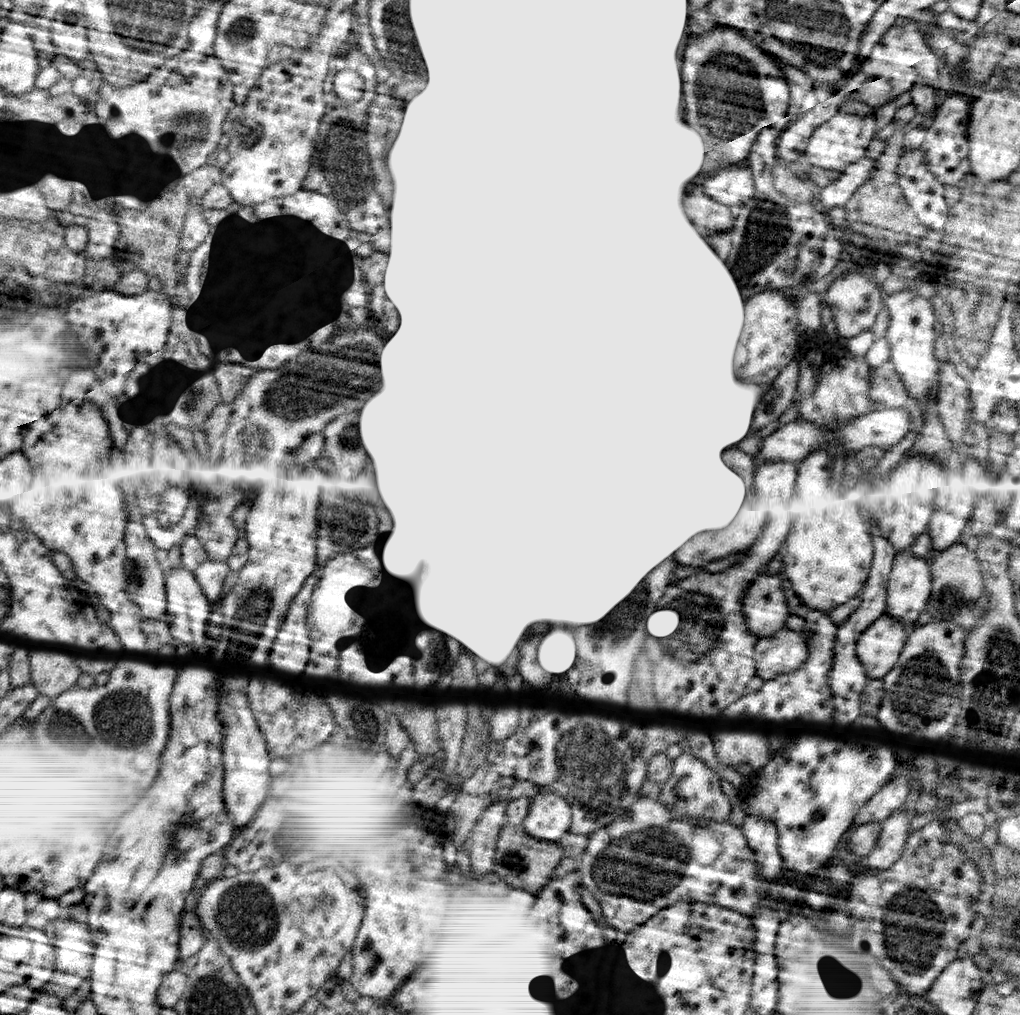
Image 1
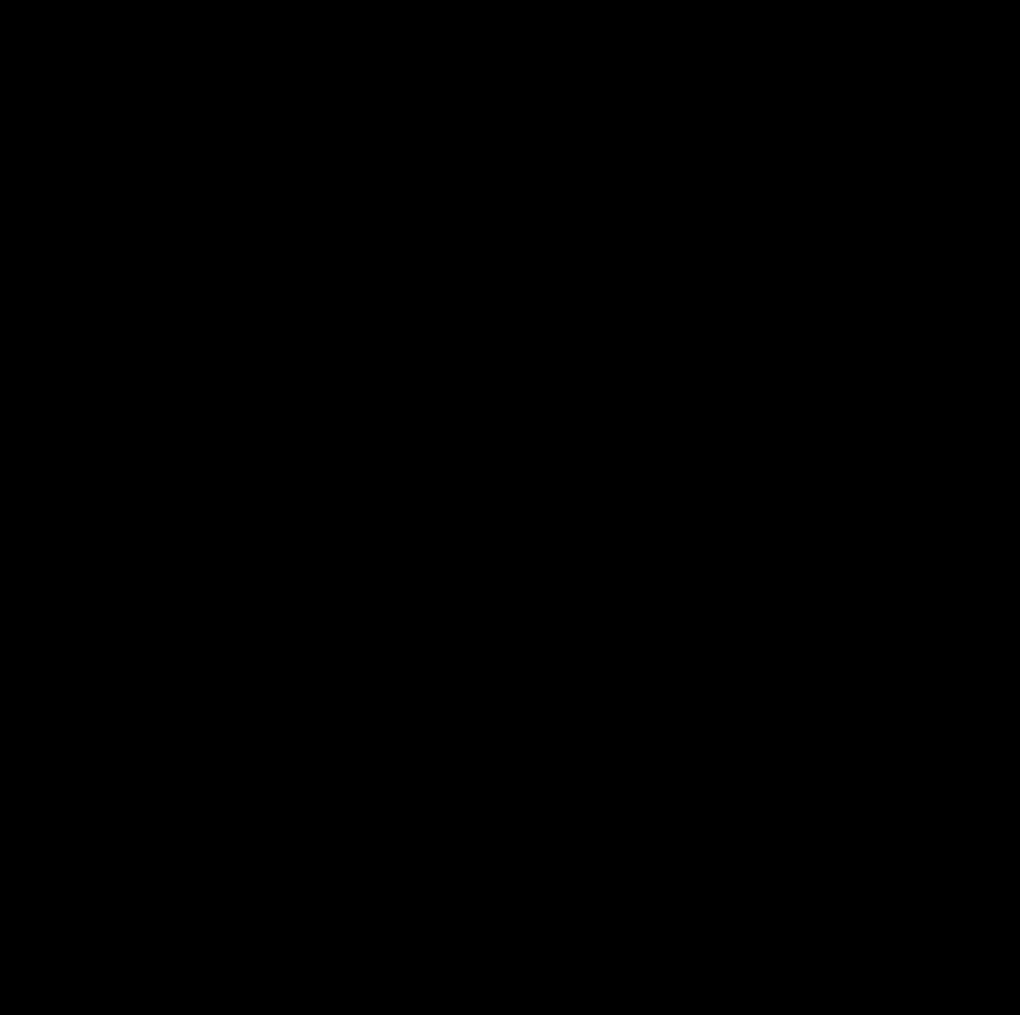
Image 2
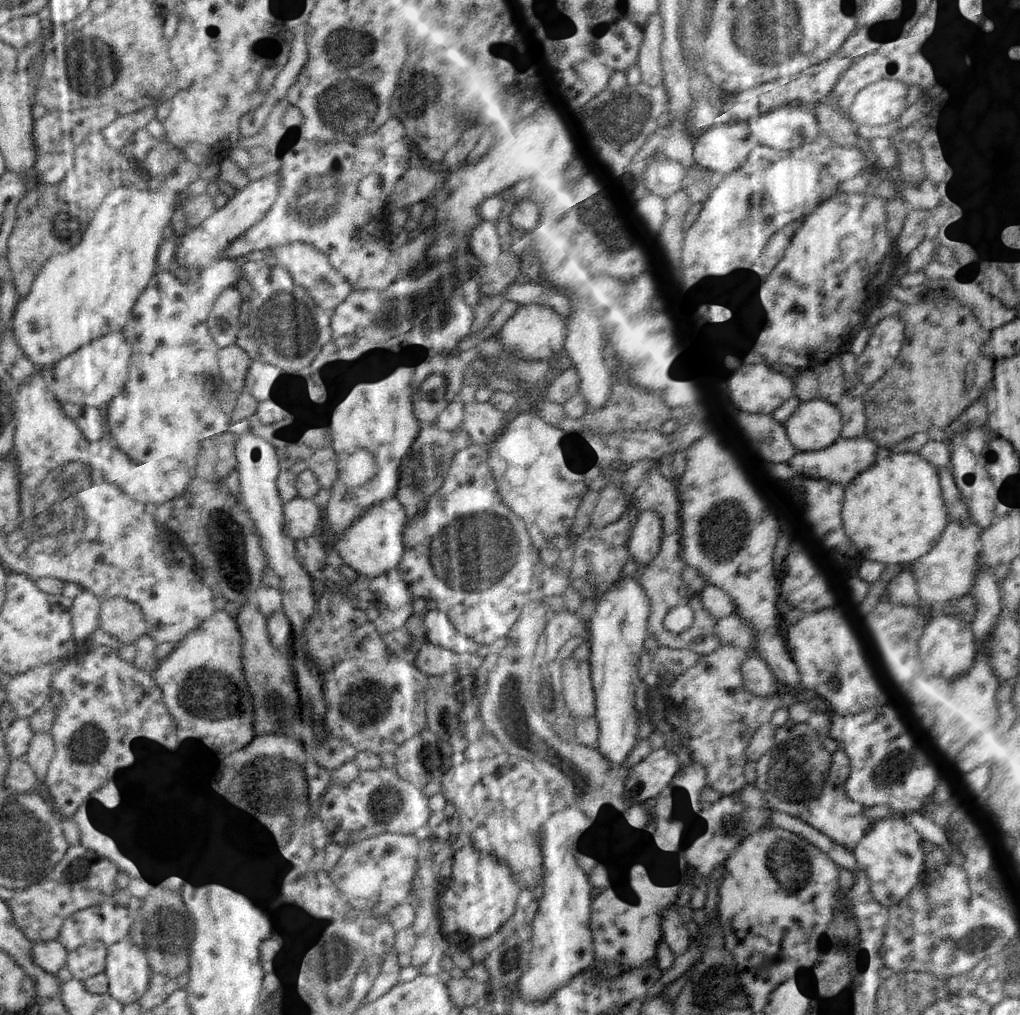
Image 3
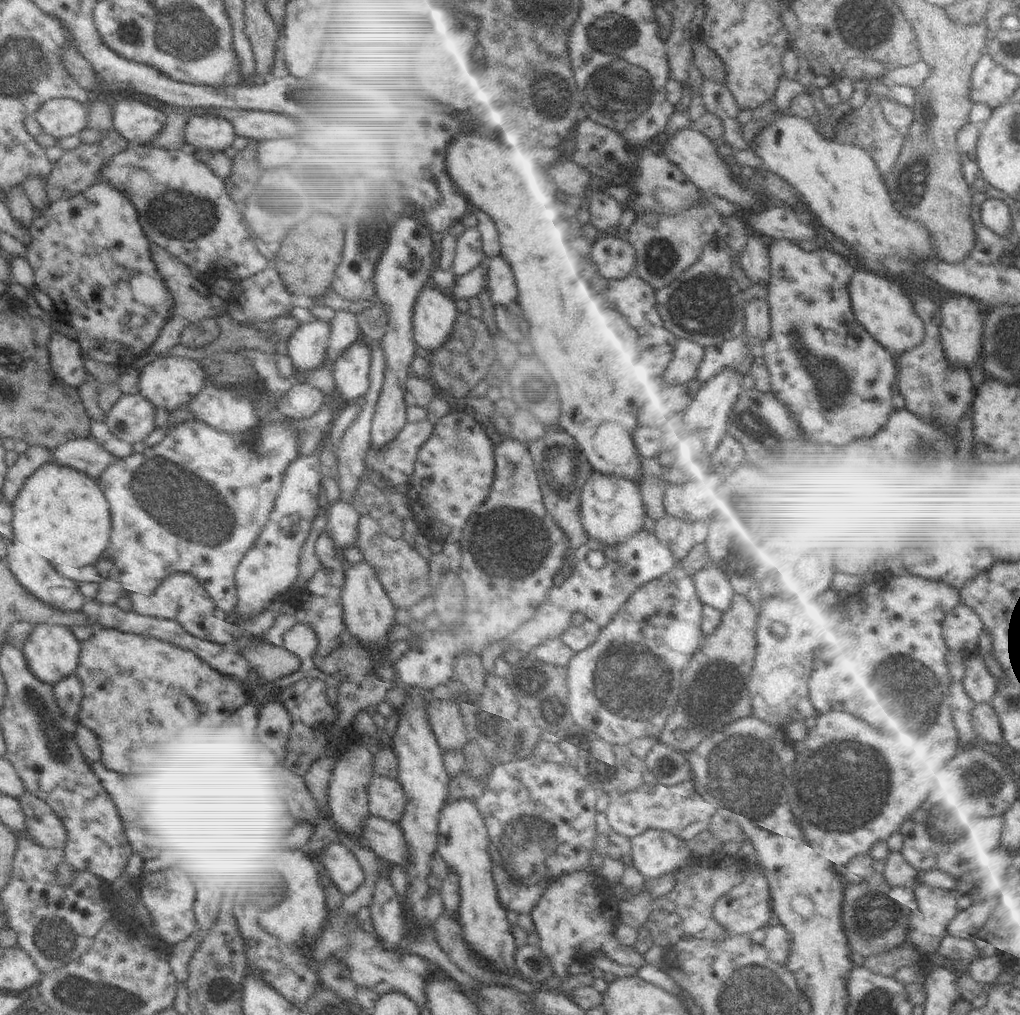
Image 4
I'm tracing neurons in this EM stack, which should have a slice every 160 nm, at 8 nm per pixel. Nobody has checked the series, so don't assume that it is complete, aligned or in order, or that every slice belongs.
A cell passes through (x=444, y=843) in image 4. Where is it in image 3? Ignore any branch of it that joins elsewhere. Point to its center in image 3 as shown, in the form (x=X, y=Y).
(x=561, y=943)

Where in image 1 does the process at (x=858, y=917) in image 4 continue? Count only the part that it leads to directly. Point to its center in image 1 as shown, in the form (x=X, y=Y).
(x=73, y=948)

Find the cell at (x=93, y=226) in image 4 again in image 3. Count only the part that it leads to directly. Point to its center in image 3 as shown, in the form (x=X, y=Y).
(x=836, y=269)

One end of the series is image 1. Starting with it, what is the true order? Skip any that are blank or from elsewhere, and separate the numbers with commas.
1, 3, 4

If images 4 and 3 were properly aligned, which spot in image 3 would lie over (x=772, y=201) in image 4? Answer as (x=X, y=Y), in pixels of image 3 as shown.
(x=204, y=231)

